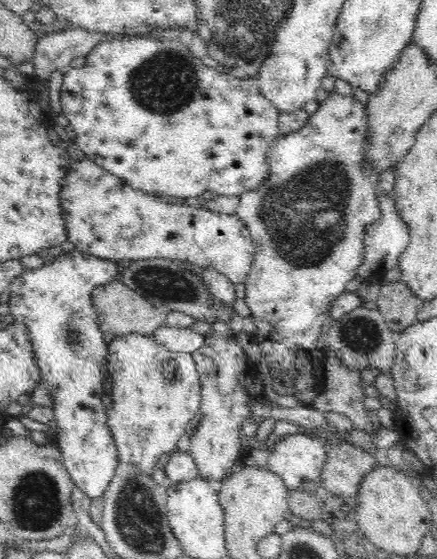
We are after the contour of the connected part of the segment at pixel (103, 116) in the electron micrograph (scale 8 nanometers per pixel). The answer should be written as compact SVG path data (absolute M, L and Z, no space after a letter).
M176 36L161 38L119 37L115 40L105 41L93 48L86 57L84 65L80 68L70 67L64 72L61 88L61 106L74 134L73 141L83 151L87 158L93 160L101 168L109 171L116 178L127 182L129 186L155 194L157 196L171 195L171 197L199 197L200 195L240 196L246 191L261 186L268 174L267 150L279 136L280 112L260 93L257 78L239 78L233 74L221 73L215 68L208 67L201 59L189 51L189 46L183 44Z

